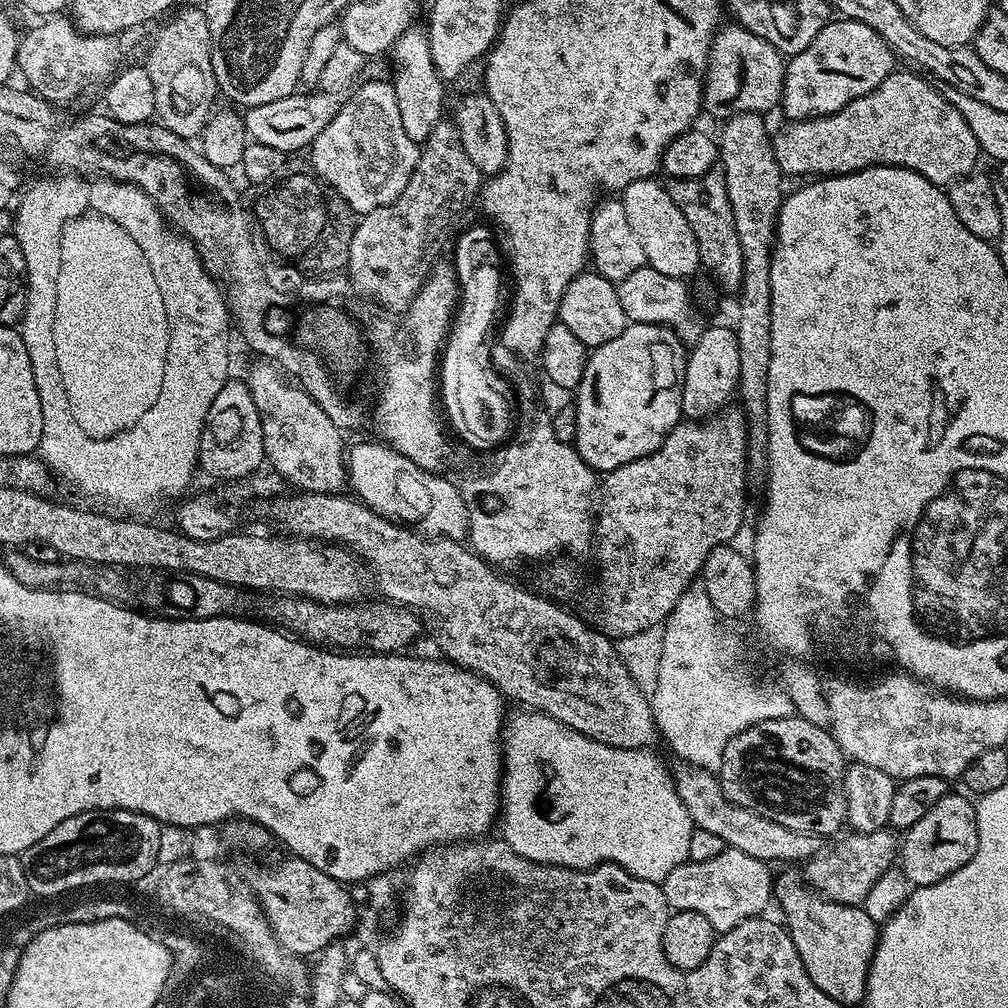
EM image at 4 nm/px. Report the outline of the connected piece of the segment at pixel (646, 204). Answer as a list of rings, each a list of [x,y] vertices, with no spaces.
[[[656,178],[639,180],[630,182],[630,186],[624,188],[622,199],[626,219],[629,220],[638,242],[642,242],[647,267],[658,270],[661,274],[670,274],[670,278],[692,278],[702,268],[694,230],[690,230],[686,214],[682,214],[678,206],[674,206],[674,198],[670,198],[667,187],[658,181]]]

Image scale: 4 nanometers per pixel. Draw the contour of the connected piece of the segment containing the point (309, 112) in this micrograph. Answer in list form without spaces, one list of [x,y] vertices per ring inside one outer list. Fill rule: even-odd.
[[[297,90],[286,98],[278,98],[278,102],[265,102],[262,106],[254,106],[243,113],[243,121],[249,141],[262,146],[274,146],[274,150],[285,154],[311,149],[312,143],[330,126],[334,114],[344,105],[346,99],[343,91],[320,92],[321,90]]]

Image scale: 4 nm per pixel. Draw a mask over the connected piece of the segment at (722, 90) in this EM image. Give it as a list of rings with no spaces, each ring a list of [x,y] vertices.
[[[732,22],[721,27],[712,37],[712,45],[708,51],[708,69],[704,72],[705,113],[712,116],[727,117],[738,112],[768,111],[779,105],[784,89],[785,57],[766,38],[758,38],[758,34],[750,34],[742,25]]]

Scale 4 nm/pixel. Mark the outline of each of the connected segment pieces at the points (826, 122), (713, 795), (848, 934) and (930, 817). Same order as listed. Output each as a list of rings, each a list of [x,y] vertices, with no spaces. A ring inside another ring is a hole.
[[[903,70],[891,72],[878,87],[870,90],[870,94],[862,94],[862,98],[854,98],[849,104],[842,106],[842,110],[838,110],[834,114],[814,116],[811,120],[788,120],[784,122],[784,125],[777,132],[775,129],[771,133],[772,149],[774,150],[774,158],[778,162],[781,173],[785,177],[808,176],[804,178],[823,178],[826,176],[845,176],[863,168],[905,168],[911,172],[922,174],[922,178],[926,178],[931,184],[941,186],[953,184],[955,180],[961,180],[964,176],[973,175],[977,171],[976,163],[982,160],[982,153],[978,146],[978,138],[974,138],[974,133],[971,132],[970,126],[966,126],[966,118],[962,118],[962,114],[958,114],[956,107],[945,98],[943,91],[931,79],[925,78],[919,71],[908,71],[912,72],[903,72]]]
[[[681,763],[679,767],[680,769],[675,769],[674,772],[676,789],[678,796],[682,798],[682,804],[690,810],[693,825],[702,830],[710,830],[710,834],[722,838],[727,847],[742,850],[742,854],[750,854],[750,858],[758,858],[765,862],[773,862],[772,860],[807,862],[821,851],[821,837],[798,830],[786,830],[786,826],[780,825],[779,822],[762,818],[762,814],[730,802],[722,794],[722,786],[713,773],[685,763]]]
[[[799,871],[784,872],[781,876],[779,873],[774,880],[774,892],[784,911],[783,923],[794,946],[798,946],[798,958],[802,958],[802,966],[806,966],[810,982],[842,1006],[859,1005],[868,990],[868,971],[878,939],[878,924],[872,921],[871,914],[854,904],[825,900],[808,887]]]
[[[949,794],[938,798],[914,826],[903,833],[902,843],[898,848],[898,864],[904,867],[904,876],[912,886],[930,886],[942,882],[954,874],[978,850],[978,822],[976,821],[975,803],[967,795]],[[965,796],[965,797],[964,797]]]

